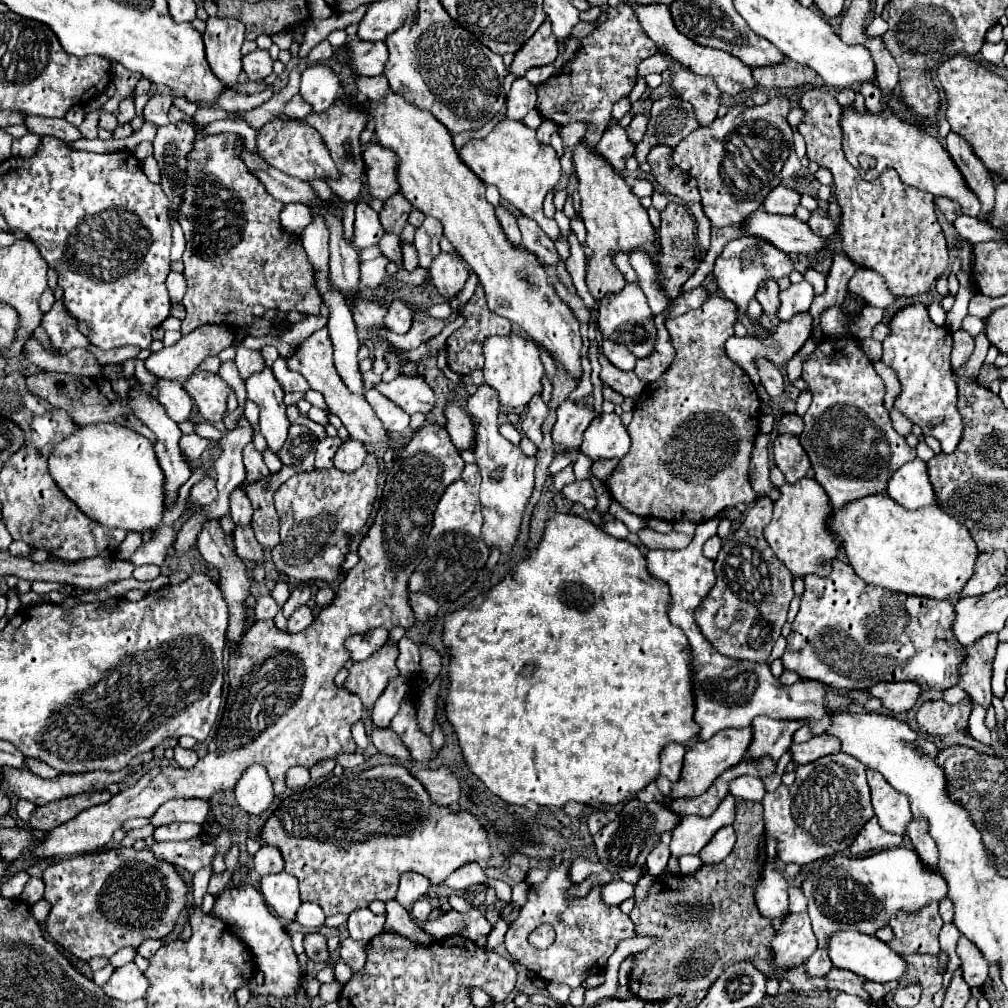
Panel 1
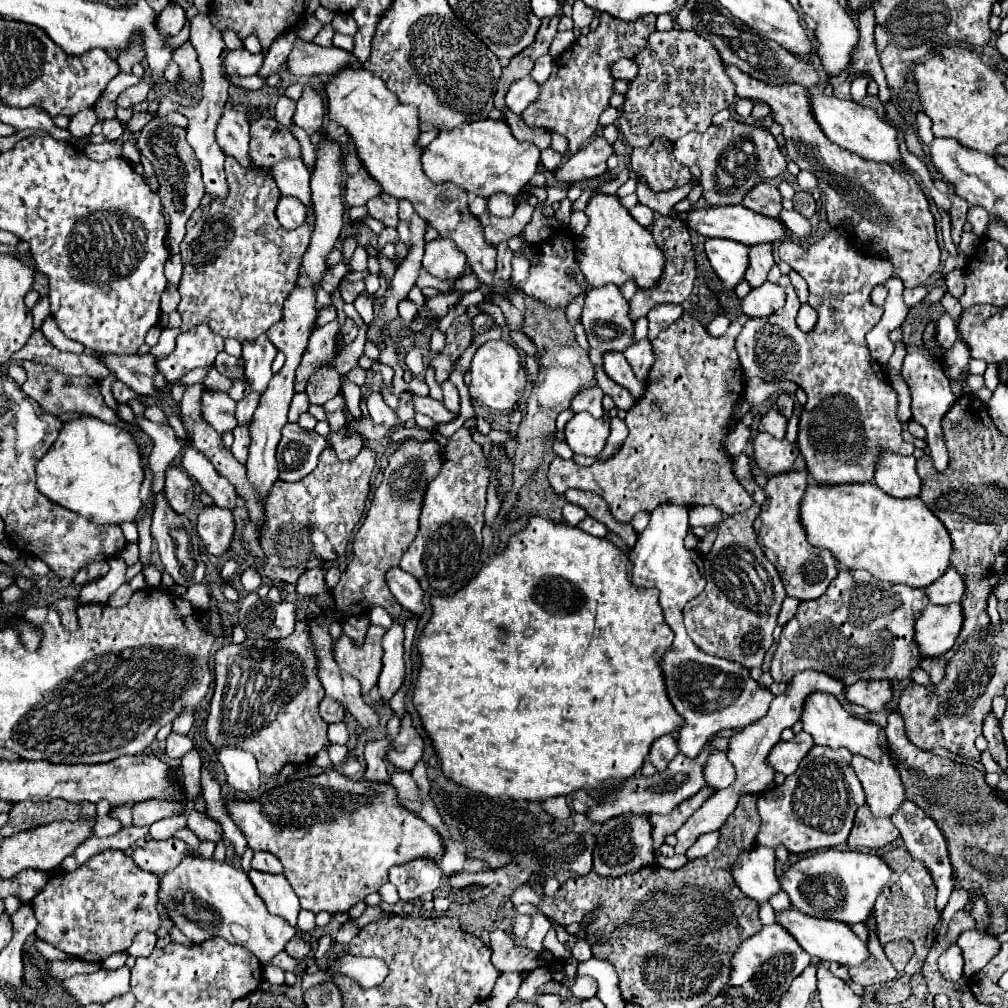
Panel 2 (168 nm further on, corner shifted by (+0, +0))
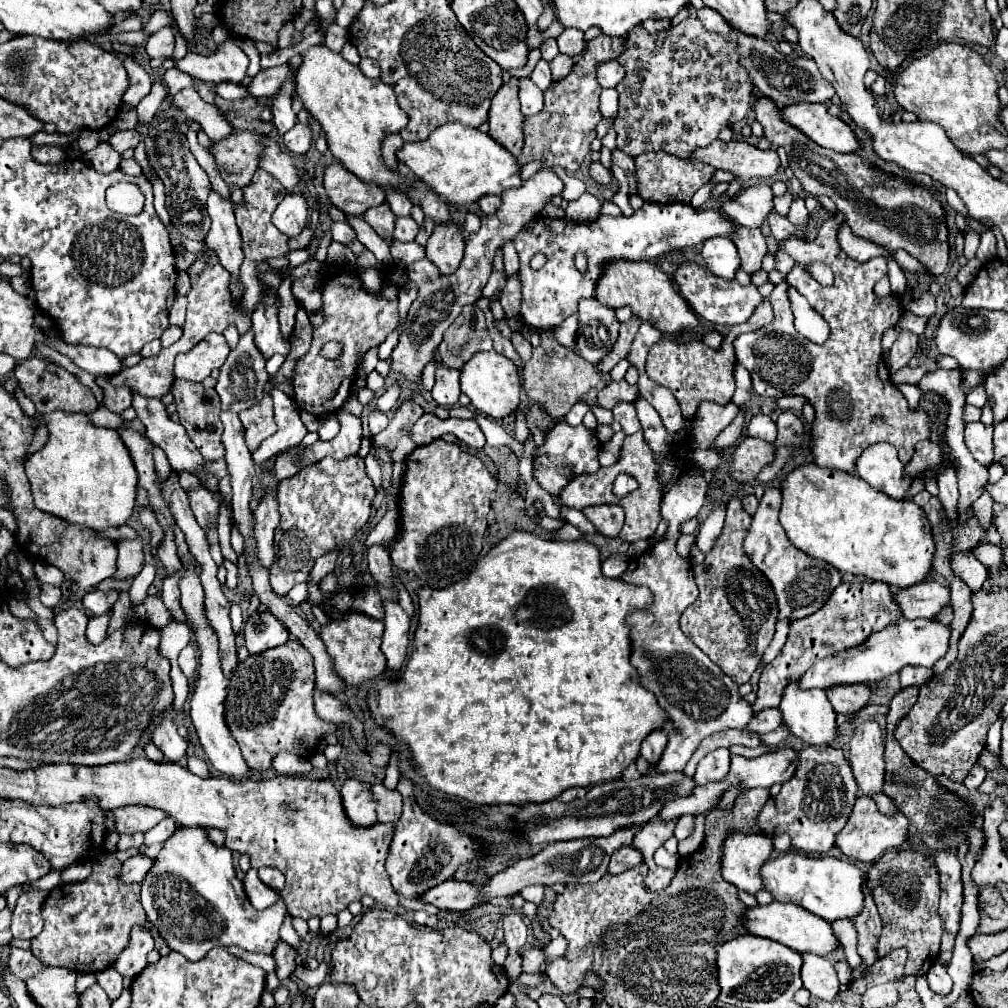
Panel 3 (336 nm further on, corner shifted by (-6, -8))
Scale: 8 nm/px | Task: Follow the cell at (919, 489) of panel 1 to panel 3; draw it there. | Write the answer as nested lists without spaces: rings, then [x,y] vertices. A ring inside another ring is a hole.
[[[890,443],[868,447],[860,455],[856,471],[868,485],[884,491],[892,499],[904,499],[912,487],[912,477],[904,475],[904,463],[898,459],[898,451]]]

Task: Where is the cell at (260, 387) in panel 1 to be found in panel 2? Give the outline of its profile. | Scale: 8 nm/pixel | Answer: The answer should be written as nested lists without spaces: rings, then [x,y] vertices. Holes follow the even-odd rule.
[[[266,335],[256,337],[254,343],[242,343],[242,359],[246,363],[246,379],[248,379],[252,391],[258,391],[258,393],[266,391],[268,381],[274,375],[270,371],[270,365],[274,361],[276,353],[278,353],[278,349]]]

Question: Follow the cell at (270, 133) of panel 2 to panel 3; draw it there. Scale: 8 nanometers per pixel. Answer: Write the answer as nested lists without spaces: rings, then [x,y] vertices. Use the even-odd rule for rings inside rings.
[[[236,131],[236,135],[210,149],[228,185],[244,187],[252,181],[264,151],[264,145],[260,143],[262,137],[264,135],[258,131]]]

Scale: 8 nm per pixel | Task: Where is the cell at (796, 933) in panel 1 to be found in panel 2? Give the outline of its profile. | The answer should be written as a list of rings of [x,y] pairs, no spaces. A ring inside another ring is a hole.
[[[778,923],[764,925],[752,939],[744,939],[740,943],[740,949],[734,951],[732,959],[732,971],[728,987],[738,987],[748,995],[748,1001],[766,1003],[782,993],[788,991],[790,983],[812,963],[812,957],[796,943],[792,935],[788,935],[786,929],[782,929]]]

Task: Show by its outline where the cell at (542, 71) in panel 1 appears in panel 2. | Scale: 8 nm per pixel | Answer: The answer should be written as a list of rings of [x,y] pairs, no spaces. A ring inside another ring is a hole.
[[[544,55],[544,57],[540,57],[536,61],[536,65],[534,65],[534,69],[532,69],[530,75],[532,75],[532,79],[536,83],[544,83],[546,77],[550,75],[550,69],[552,69],[552,57],[550,55]]]

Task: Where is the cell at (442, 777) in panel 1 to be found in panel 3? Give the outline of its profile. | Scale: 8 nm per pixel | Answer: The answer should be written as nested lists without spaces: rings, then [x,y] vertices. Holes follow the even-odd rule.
[[[374,783],[372,793],[378,799],[378,819],[382,823],[396,823],[402,815],[402,795],[396,789],[388,789],[384,783]]]

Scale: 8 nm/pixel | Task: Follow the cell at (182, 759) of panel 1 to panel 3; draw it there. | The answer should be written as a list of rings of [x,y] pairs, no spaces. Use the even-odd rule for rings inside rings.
[[[162,717],[158,723],[154,723],[154,727],[152,727],[152,741],[156,743],[158,749],[162,749],[166,759],[172,761],[172,763],[176,763],[182,757],[186,757],[188,743],[190,743],[188,739],[178,735],[174,721],[168,719],[168,717]]]

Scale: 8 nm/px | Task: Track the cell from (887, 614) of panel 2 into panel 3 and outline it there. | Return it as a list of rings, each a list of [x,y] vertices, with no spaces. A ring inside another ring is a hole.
[[[858,581],[858,583],[842,583],[834,589],[830,599],[824,603],[820,611],[806,619],[798,619],[790,623],[790,633],[786,645],[778,653],[778,657],[766,665],[758,683],[758,701],[754,703],[754,711],[760,713],[766,707],[778,707],[782,699],[782,691],[790,681],[798,681],[818,659],[836,655],[840,651],[862,645],[872,633],[886,629],[888,625],[902,619],[902,609],[894,599],[894,593],[886,583]]]

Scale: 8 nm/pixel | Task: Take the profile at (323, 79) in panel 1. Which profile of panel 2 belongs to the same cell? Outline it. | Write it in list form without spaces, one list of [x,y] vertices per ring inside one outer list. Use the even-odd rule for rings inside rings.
[[[304,87],[304,93],[296,103],[296,113],[292,121],[298,127],[302,127],[308,135],[314,135],[322,127],[322,119],[324,119],[322,97],[312,87]]]

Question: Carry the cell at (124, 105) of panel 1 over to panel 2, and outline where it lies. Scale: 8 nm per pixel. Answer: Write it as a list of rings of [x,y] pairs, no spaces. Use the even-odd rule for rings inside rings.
[[[110,119],[110,121],[104,121],[102,123],[102,135],[106,137],[106,141],[114,141],[114,139],[118,139],[122,133],[124,133],[124,127],[122,127],[122,123],[118,121],[118,119]]]

